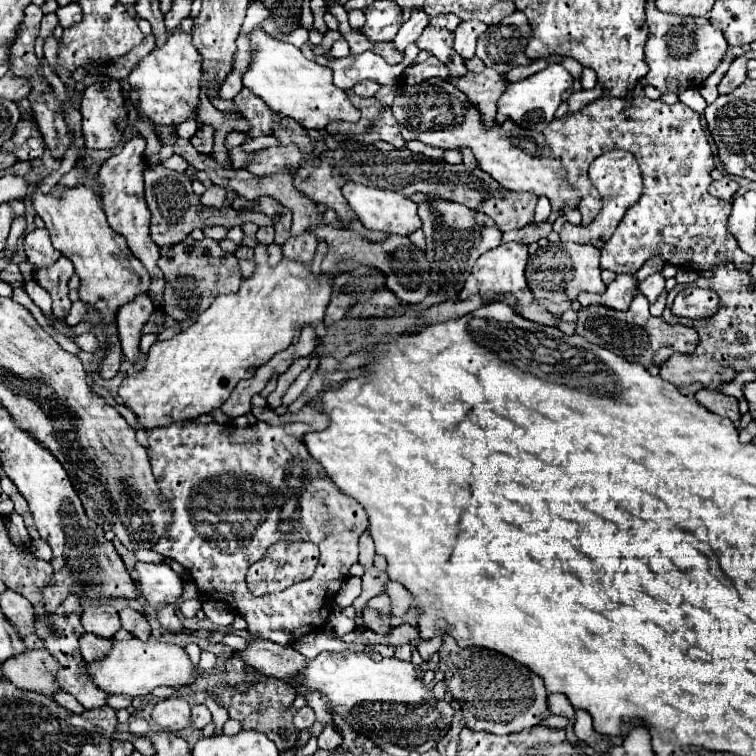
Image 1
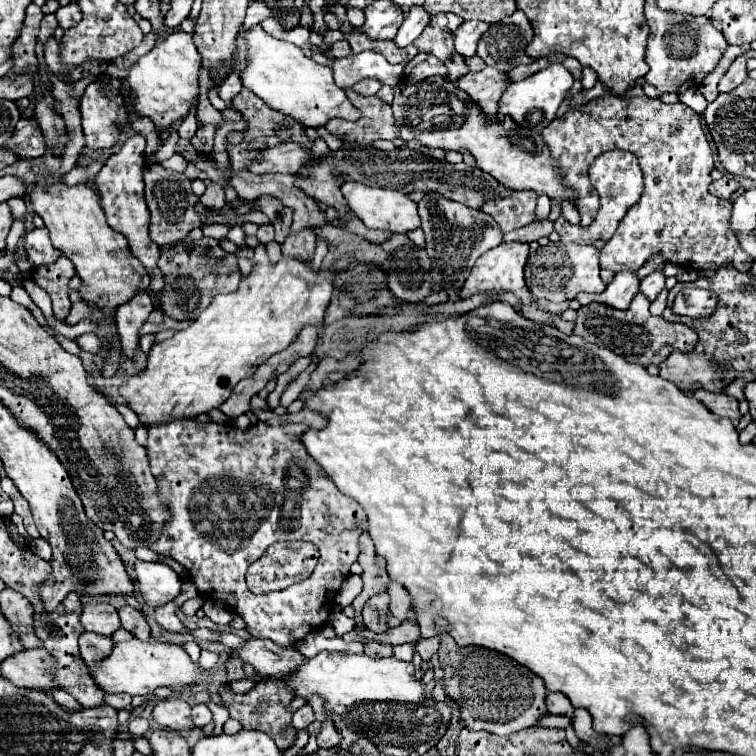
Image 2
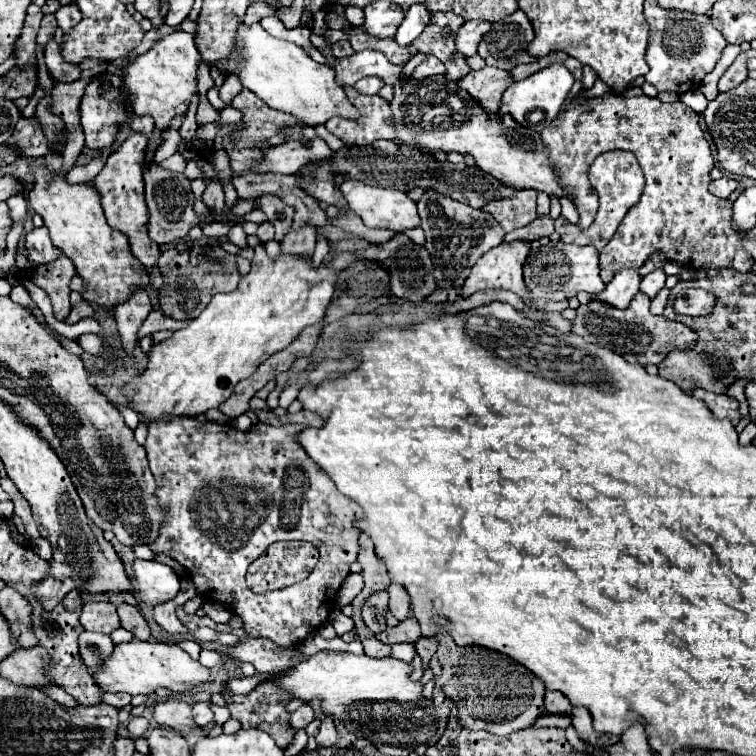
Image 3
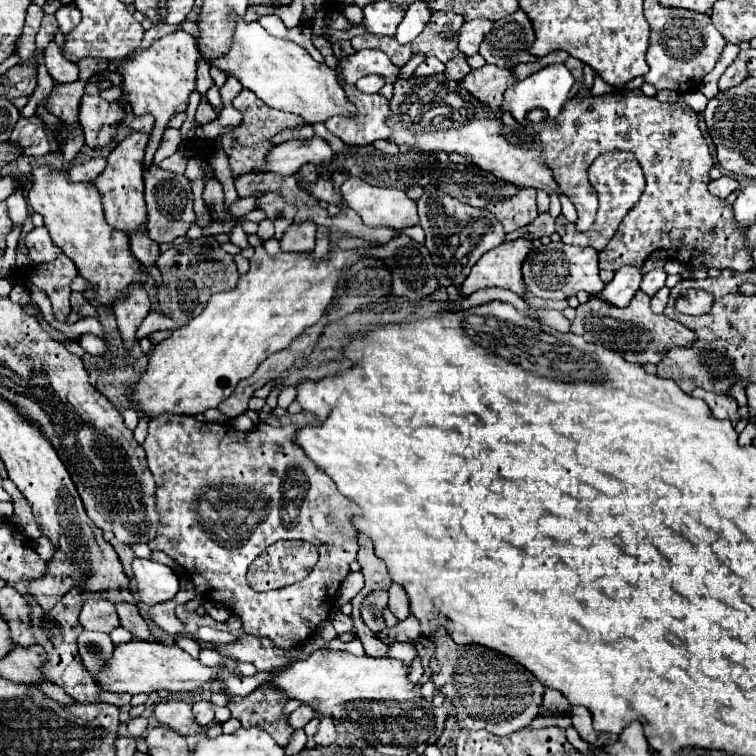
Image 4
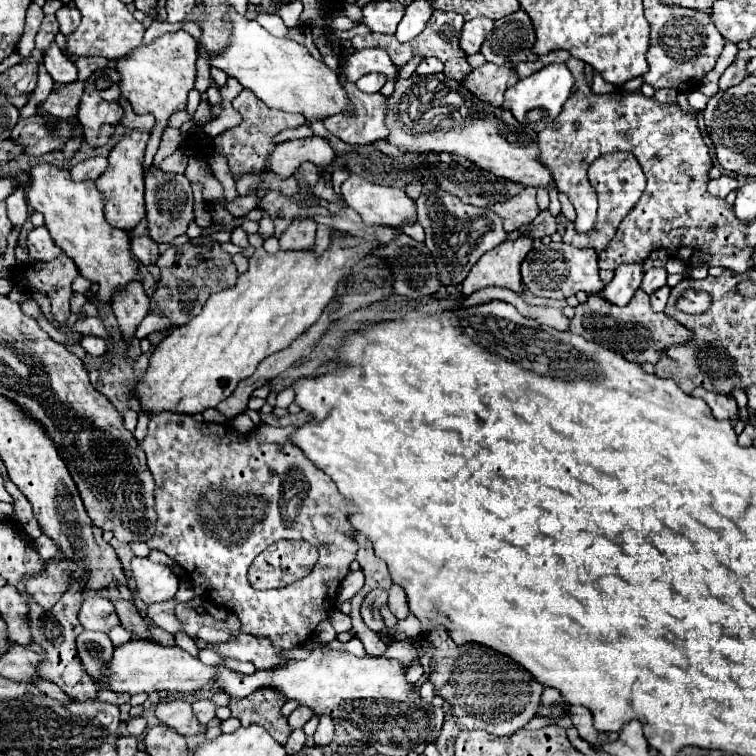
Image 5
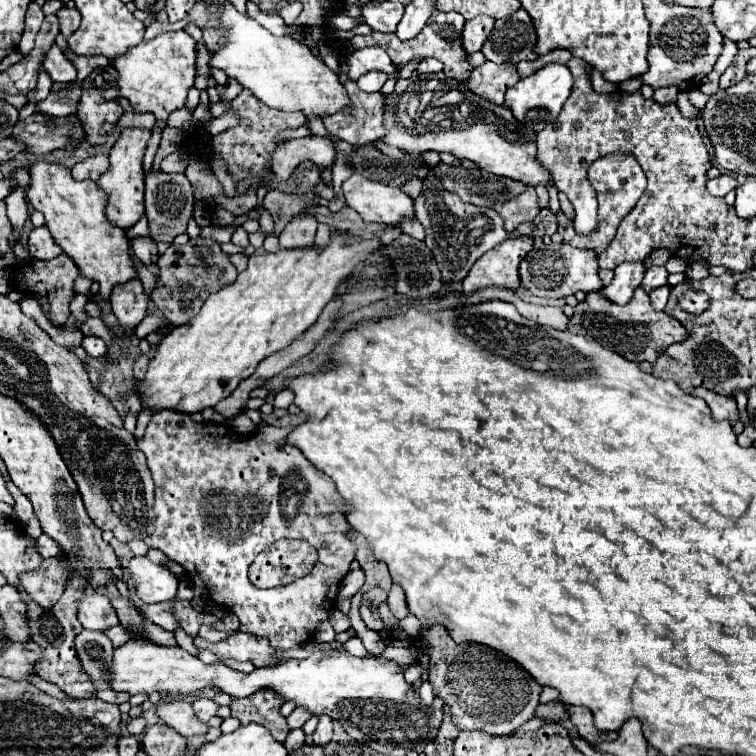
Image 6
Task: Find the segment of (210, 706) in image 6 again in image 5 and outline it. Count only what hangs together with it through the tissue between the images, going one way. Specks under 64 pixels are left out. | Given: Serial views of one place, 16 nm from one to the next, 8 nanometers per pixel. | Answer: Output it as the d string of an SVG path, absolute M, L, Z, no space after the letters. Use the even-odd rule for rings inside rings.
M198 700L192 704L194 706L194 714L196 718L200 718L202 724L208 724L212 718L214 718L214 710L216 710L216 704L212 700Z

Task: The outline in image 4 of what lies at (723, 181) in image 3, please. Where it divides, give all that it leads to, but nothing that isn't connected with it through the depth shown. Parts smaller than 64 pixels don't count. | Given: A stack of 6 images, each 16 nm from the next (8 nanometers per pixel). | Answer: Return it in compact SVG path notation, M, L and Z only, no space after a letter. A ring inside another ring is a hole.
M722 176L718 180L712 180L710 186L708 186L710 194L714 194L718 198L728 198L728 194L738 190L738 188L740 188L740 182L736 178L732 178L732 176Z

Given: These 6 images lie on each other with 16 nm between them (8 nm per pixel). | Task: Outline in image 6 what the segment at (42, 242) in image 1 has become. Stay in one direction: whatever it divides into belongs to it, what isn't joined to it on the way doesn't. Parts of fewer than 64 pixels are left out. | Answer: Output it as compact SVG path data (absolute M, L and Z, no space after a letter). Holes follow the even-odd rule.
M46 226L34 228L30 232L28 250L30 250L30 258L32 260L52 260L62 252L62 248L56 246L56 242L52 240L52 236L50 236Z

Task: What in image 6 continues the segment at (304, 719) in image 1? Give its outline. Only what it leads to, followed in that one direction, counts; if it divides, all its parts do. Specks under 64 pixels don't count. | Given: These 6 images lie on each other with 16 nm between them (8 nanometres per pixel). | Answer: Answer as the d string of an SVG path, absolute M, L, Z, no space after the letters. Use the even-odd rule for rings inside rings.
M296 708L290 716L288 716L288 726L294 730L294 728L302 728L304 726L304 722L310 718L312 714L308 714L308 710L304 710L304 708Z

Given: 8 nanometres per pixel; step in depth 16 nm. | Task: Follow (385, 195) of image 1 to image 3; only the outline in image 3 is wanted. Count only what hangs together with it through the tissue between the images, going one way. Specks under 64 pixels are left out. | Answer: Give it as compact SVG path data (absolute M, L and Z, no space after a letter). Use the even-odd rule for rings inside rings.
M346 180L340 186L340 190L342 190L342 194L348 202L348 208L354 210L368 228L384 228L384 230L392 230L392 232L406 232L410 228L420 226L420 218L416 214L416 202L412 202L400 190L374 188L374 186L368 186L364 182L358 182L358 180Z

